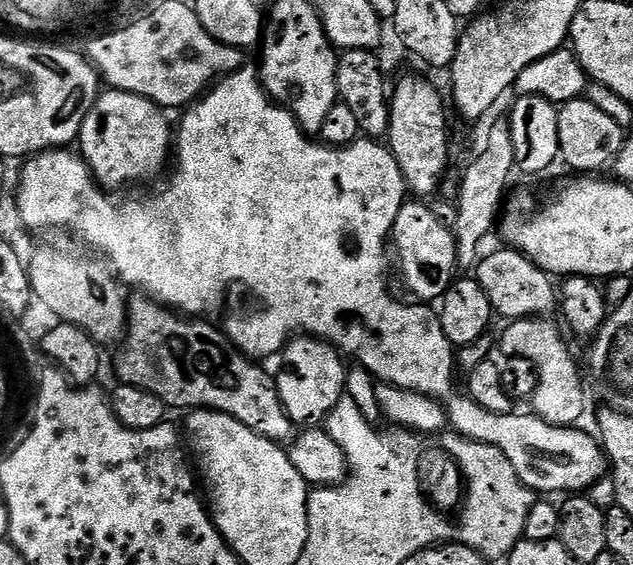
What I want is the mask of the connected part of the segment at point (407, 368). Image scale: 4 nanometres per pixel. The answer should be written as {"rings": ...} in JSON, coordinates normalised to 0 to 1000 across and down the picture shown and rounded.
{"rings":[[[384,115],[374,126],[370,126],[367,133],[354,135],[348,143],[335,149],[330,159],[324,163],[322,170],[311,177],[310,182],[303,184],[291,198],[292,204],[286,211],[286,219],[278,219],[276,225],[276,287],[272,290],[273,296],[273,312],[267,317],[267,326],[262,327],[261,333],[256,335],[254,340],[250,342],[248,347],[242,345],[204,345],[199,349],[193,359],[183,359],[182,354],[177,352],[174,340],[167,336],[167,333],[158,329],[152,317],[147,315],[147,310],[141,304],[141,296],[134,288],[134,283],[128,280],[126,273],[117,271],[114,274],[114,265],[109,264],[85,264],[82,267],[68,267],[62,274],[55,274],[38,283],[36,294],[39,297],[33,303],[33,333],[27,338],[27,373],[33,379],[33,395],[36,400],[41,402],[46,409],[77,409],[82,402],[92,402],[96,409],[111,409],[115,416],[123,416],[125,421],[130,423],[131,428],[136,430],[141,437],[148,437],[152,450],[155,453],[164,455],[171,464],[175,467],[177,478],[183,481],[188,488],[190,499],[193,503],[205,501],[207,506],[216,508],[210,510],[215,512],[218,517],[227,519],[243,529],[248,531],[250,536],[261,538],[262,543],[281,552],[291,554],[294,559],[299,561],[324,561],[329,550],[343,550],[349,543],[349,535],[355,529],[355,513],[360,508],[368,508],[373,501],[382,501],[384,506],[389,508],[390,513],[395,515],[397,520],[401,522],[403,527],[412,535],[412,543],[406,543],[401,547],[395,558],[368,558],[363,561],[362,566],[352,573],[352,584],[357,593],[360,593],[362,602],[368,605],[370,616],[373,619],[384,623],[384,627],[392,628],[395,635],[401,639],[420,639],[419,635],[425,635],[430,628],[434,632],[442,630],[445,623],[450,619],[450,612],[457,607],[460,596],[468,595],[471,589],[480,589],[483,595],[499,595],[507,602],[513,602],[513,605],[520,607],[523,612],[531,614],[532,619],[539,625],[540,630],[550,632],[553,635],[558,634],[556,639],[562,648],[575,650],[578,655],[585,658],[589,669],[596,674],[600,674],[603,680],[615,680],[624,685],[635,685],[637,690],[649,690],[656,696],[671,697],[678,704],[684,704],[697,713],[698,720],[701,720],[706,735],[708,735],[708,754],[714,758],[717,765],[724,770],[730,770],[735,777],[749,777],[750,781],[757,781],[758,784],[768,784],[769,788],[776,788],[782,795],[788,795],[795,800],[798,807],[807,816],[807,823],[814,830],[814,837],[823,850],[833,857],[840,869],[845,873],[855,873],[855,869],[899,869],[893,873],[924,873],[929,871],[932,865],[940,860],[940,857],[948,855],[953,842],[957,839],[959,834],[959,814],[956,809],[954,796],[945,782],[942,775],[935,768],[934,772],[929,770],[924,763],[912,763],[918,761],[913,759],[910,754],[904,756],[878,756],[877,752],[870,752],[864,745],[858,745],[852,740],[847,731],[834,731],[836,735],[810,735],[812,731],[791,731],[782,727],[771,727],[769,724],[763,724],[758,720],[750,708],[742,706],[739,697],[730,696],[728,699],[722,692],[716,692],[716,671],[714,664],[719,664],[719,616],[714,607],[709,605],[709,598],[706,596],[706,589],[700,589],[700,575],[697,573],[697,561],[695,556],[689,549],[684,550],[681,545],[682,542],[678,540],[652,540],[659,543],[645,543],[640,536],[632,536],[630,531],[626,529],[624,524],[615,517],[615,494],[608,488],[608,435],[613,439],[618,430],[618,418],[621,412],[621,400],[624,398],[624,384],[630,384],[630,370],[643,358],[643,333],[640,329],[640,315],[637,313],[637,306],[630,299],[630,292],[624,285],[624,278],[621,276],[621,269],[615,265],[613,258],[603,257],[602,260],[599,255],[600,251],[591,250],[588,244],[583,242],[570,242],[566,244],[562,250],[550,255],[550,257],[515,257],[512,251],[502,250],[499,244],[490,242],[483,239],[480,228],[469,219],[469,211],[466,205],[455,196],[453,191],[445,189],[431,181],[427,175],[425,166],[419,163],[419,156],[412,152],[412,136],[404,117],[393,119],[393,115]]]}

